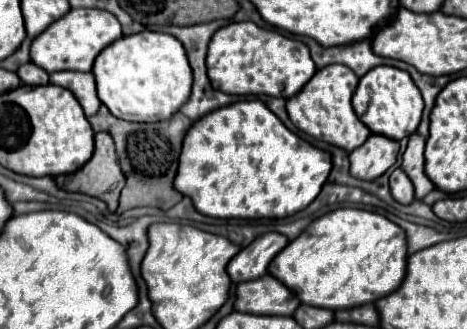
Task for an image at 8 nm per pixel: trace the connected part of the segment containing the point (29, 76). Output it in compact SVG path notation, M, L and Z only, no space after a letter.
M33 63L21 65L17 75L25 85L47 85L49 83L49 75L45 73L45 69L41 69L39 65L33 65Z

